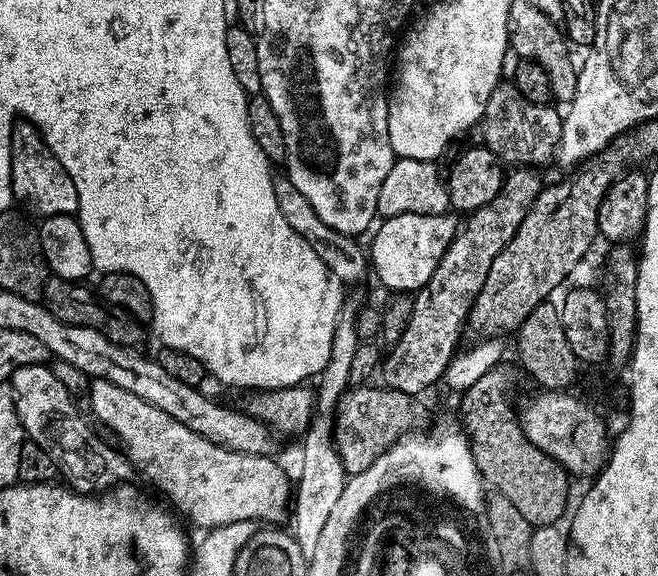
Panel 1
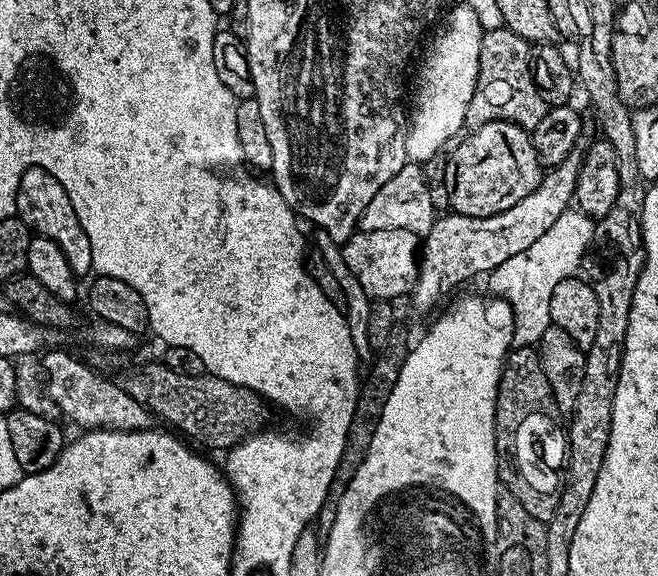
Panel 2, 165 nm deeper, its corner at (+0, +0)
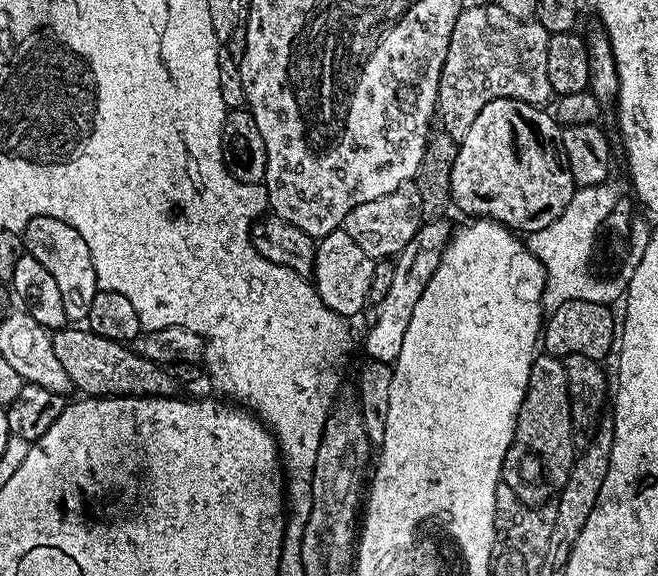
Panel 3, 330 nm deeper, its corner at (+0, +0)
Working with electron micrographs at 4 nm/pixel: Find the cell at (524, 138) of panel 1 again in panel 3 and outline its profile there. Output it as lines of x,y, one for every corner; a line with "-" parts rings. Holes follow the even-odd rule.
494,2
488,3
486,6
474,6
473,8
465,8
461,11
460,16
454,22
454,34
450,34
450,46
446,50
446,62
440,71
440,85
438,86
438,98
436,99
436,107
438,109
438,120
442,123
443,131
449,132
456,141
463,140
464,136
470,130
470,126
474,126
474,118
478,118
478,110
482,110
482,106
486,106
486,102
497,100
498,98
510,98
511,100
521,100
527,104
535,104
537,106
547,105
547,100
553,99
554,93
550,86
549,75
547,74
547,42
549,33
535,19
519,20
510,14
506,14
506,10
502,10
502,6
498,6

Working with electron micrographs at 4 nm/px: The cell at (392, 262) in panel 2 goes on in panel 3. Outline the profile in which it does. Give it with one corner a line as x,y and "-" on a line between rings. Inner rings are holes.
337,230
323,237
316,245
314,269
314,287
321,302
341,318
358,315
368,300
368,291
372,288
372,275
376,272
372,264
373,257
356,243
356,237
351,231

